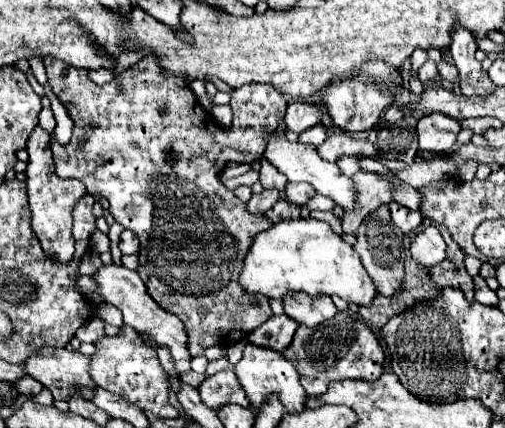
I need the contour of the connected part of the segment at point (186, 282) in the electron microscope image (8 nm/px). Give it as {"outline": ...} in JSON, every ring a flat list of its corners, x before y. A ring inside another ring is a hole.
{"outline":[[153,55,143,57,137,65,131,65,123,75,105,85,95,85,89,79,87,69,77,69,55,57,43,57,43,63,53,95,73,119,73,137,67,145,61,145,51,135,57,175,63,179,79,179,85,183,89,195,107,199,113,219,139,237,137,273,151,299,183,321,189,337,189,353,193,357,201,355,211,345,227,347,245,339,273,313,267,297,245,293,237,283,241,259,245,257,245,251,249,251,253,235,269,229,273,223,265,215,249,215,245,203,221,183,219,165,227,165,231,157,239,155,263,155,265,131,275,131,277,121,285,115,285,95,269,83,239,87,233,91,231,99,233,123,231,127,221,127,213,115,199,105,189,83,181,75,165,75]]}

